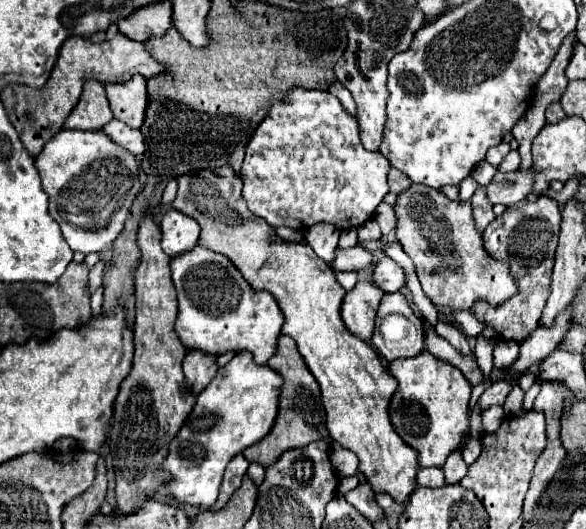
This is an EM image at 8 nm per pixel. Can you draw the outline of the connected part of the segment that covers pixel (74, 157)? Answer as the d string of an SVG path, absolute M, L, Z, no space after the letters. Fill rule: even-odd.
M62 129L34 157L34 165L50 197L50 215L60 223L70 249L88 255L110 247L124 229L126 215L140 187L136 157L116 147L102 131Z

